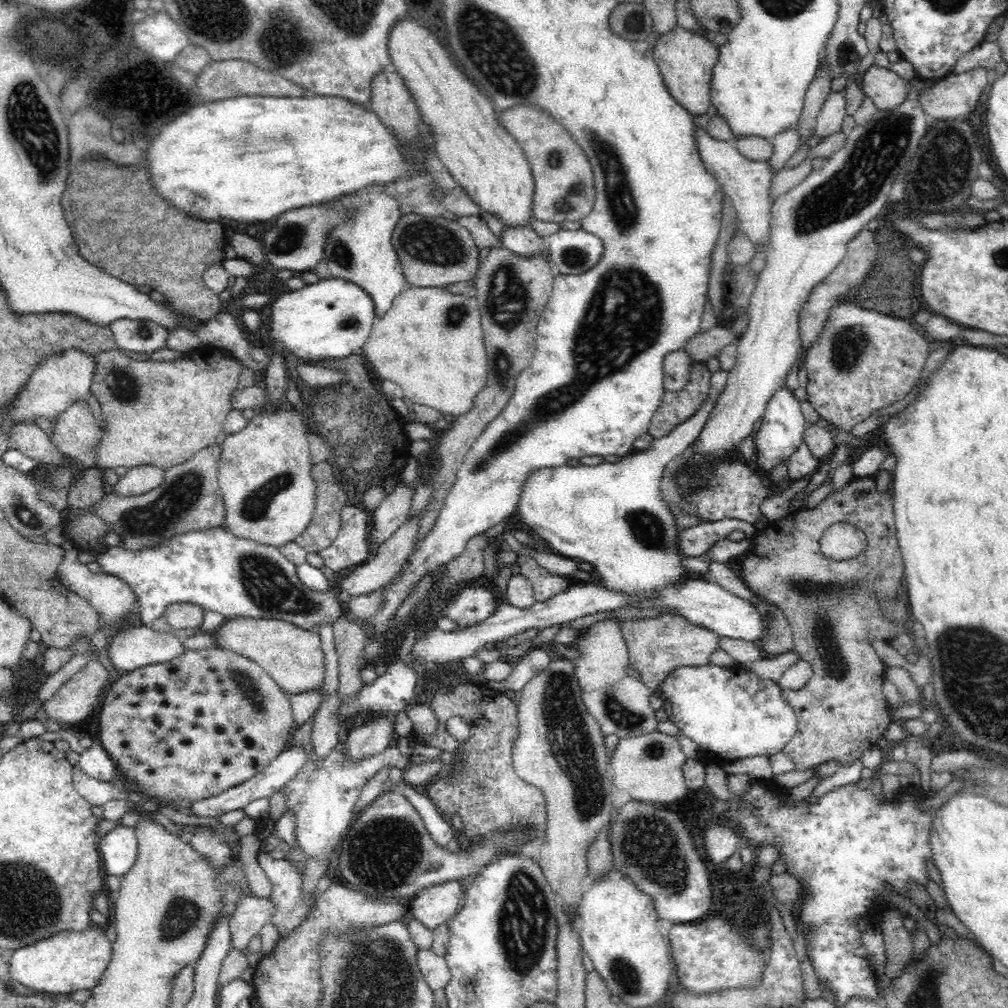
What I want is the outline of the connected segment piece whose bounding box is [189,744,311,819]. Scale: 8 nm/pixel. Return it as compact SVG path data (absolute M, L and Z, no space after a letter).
M305 744L288 746L280 756L277 756L264 771L258 774L258 776L254 776L252 780L248 780L244 782L244 784L236 786L236 788L230 788L230 790L226 790L226 792L214 796L214 798L208 798L208 800L202 800L202 802L194 802L194 804L191 804L189 807L190 816L214 819L231 811L244 809L246 806L248 807L250 803L259 800L259 798L271 797L280 790L286 782L294 780L296 773L301 771L301 768L306 764L306 760L311 757L307 756L308 751L309 746L306 746Z

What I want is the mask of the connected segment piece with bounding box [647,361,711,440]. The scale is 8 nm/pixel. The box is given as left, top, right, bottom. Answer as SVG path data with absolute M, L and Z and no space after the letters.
M696 361L690 382L678 392L663 394L661 405L654 413L647 433L653 440L668 436L674 427L694 416L710 392L711 374L705 364Z

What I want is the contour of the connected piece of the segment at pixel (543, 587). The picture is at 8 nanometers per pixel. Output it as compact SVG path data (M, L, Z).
M520 558L517 560L520 566L521 574L530 580L532 588L534 588L535 602L546 602L556 596L557 594L566 592L568 584L564 578L554 574L548 574L547 570L540 567L534 560L530 558Z

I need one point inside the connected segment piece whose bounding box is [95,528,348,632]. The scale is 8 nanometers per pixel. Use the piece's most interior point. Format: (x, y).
(233, 577)

